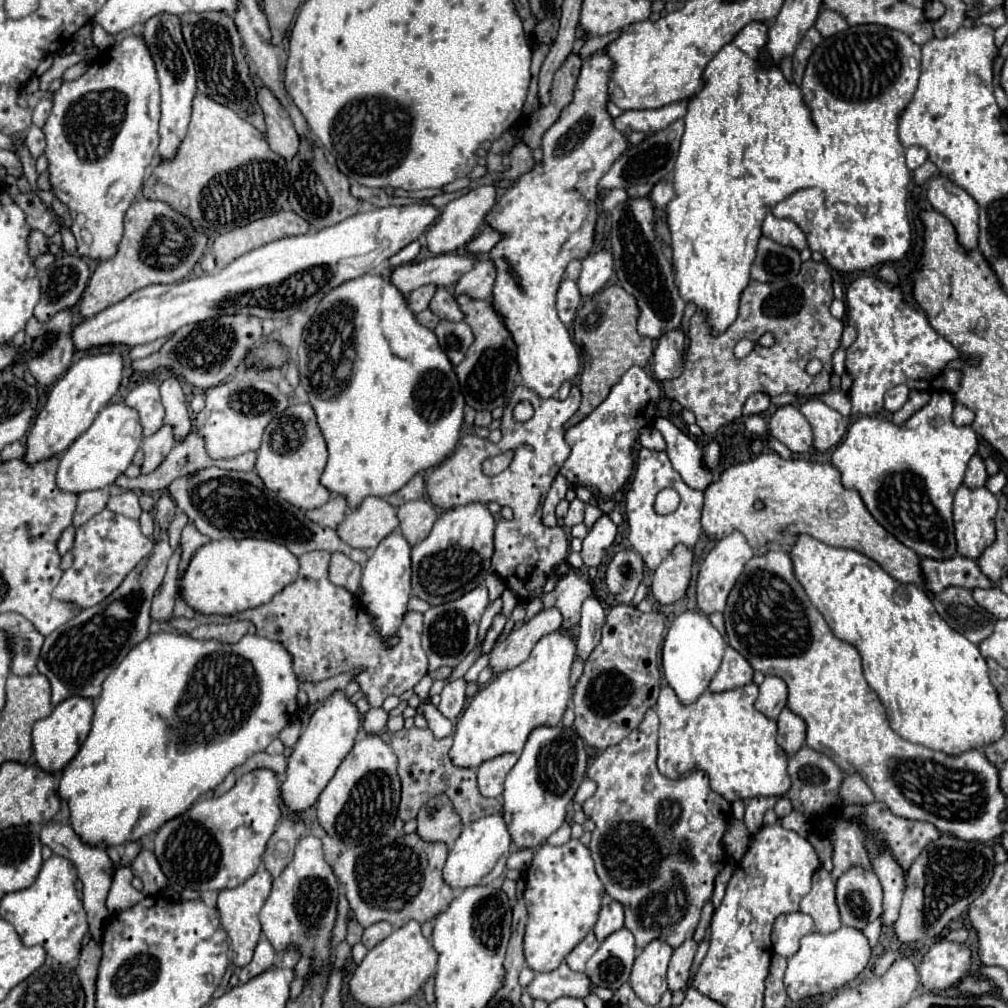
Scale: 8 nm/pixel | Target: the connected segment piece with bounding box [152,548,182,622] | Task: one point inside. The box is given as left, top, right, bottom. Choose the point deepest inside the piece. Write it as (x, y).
(163, 604)

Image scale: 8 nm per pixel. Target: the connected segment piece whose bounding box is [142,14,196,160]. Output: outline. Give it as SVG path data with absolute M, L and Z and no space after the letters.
M158 14L158 16L150 18L144 24L142 36L144 36L146 46L150 48L152 58L156 62L158 80L160 80L160 88L162 88L162 118L160 118L158 156L162 160L170 160L176 156L178 146L188 132L190 114L192 114L192 98L196 96L196 64L184 44L178 16Z

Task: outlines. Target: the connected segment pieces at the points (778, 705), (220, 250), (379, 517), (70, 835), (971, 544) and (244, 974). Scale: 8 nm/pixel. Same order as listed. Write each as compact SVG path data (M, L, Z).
M766 676L766 680L760 684L756 708L764 716L776 720L780 710L786 706L786 696L788 696L788 690L786 690L784 680L778 676Z
M278 212L274 216L256 220L244 228L234 228L232 232L220 234L214 240L214 258L216 266L224 268L238 256L260 248L268 242L286 238L286 236L296 236L296 234L306 234L310 230L310 224L300 218L294 212Z
M368 496L360 508L346 512L346 518L338 524L336 534L352 548L374 550L388 534L398 528L396 508L384 498Z
M54 822L44 824L42 830L40 830L40 842L46 844L54 854L70 858L70 862L76 864L78 878L82 880L82 886L84 886L82 892L84 892L84 910L86 910L86 916L88 916L88 932L92 934L92 938L96 942L100 942L102 940L102 932L104 932L104 922L110 916L110 912L106 908L106 896L108 896L108 890L110 890L110 884L112 884L112 876L114 876L112 860L108 858L104 848L84 844L70 824L54 824Z
M962 484L954 494L954 528L958 554L966 558L978 558L986 546L996 538L994 516L998 500L986 486L968 488Z
M260 938L258 946L256 946L256 950L254 950L254 958L252 958L252 962L246 964L244 968L240 968L240 972L238 972L240 982L244 984L244 982L248 982L250 978L262 974L264 970L272 968L274 962L276 962L276 952L274 952L272 944L270 944L266 938Z

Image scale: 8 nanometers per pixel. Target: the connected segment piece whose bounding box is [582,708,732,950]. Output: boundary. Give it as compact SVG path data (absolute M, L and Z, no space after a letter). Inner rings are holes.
M648 710L644 720L636 730L632 730L620 744L606 748L596 756L588 768L588 778L596 782L596 794L582 804L584 814L594 820L596 828L592 832L590 852L596 864L596 874L600 876L606 894L624 906L626 928L636 938L636 948L646 948L652 940L664 940L672 948L680 946L684 940L694 936L700 920L700 910L706 900L712 898L714 878L724 866L724 846L722 836L726 832L728 820L732 818L730 802L710 790L708 778L702 772L692 772L682 780L670 780L662 776L656 768L658 754L658 714ZM652 782L654 790L644 792L644 786ZM694 812L706 816L706 826L700 832L692 832L688 820Z

